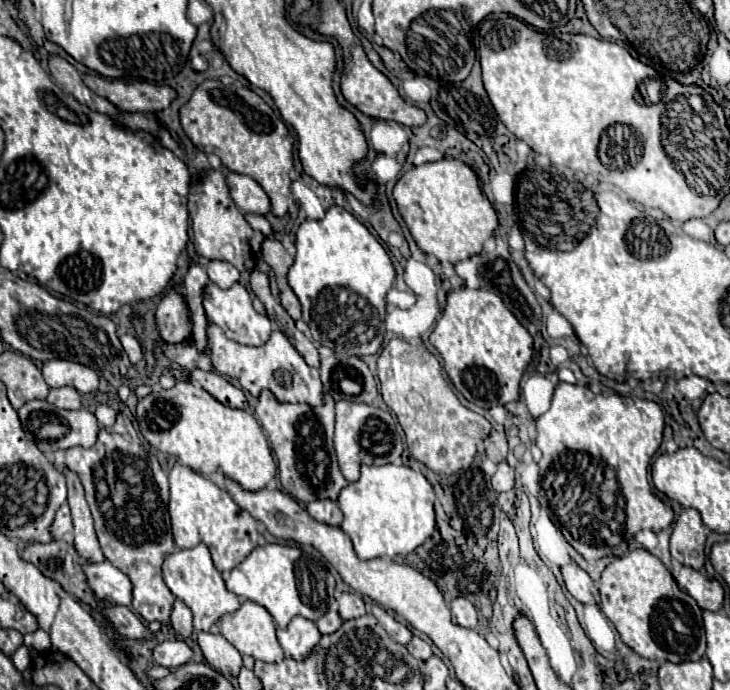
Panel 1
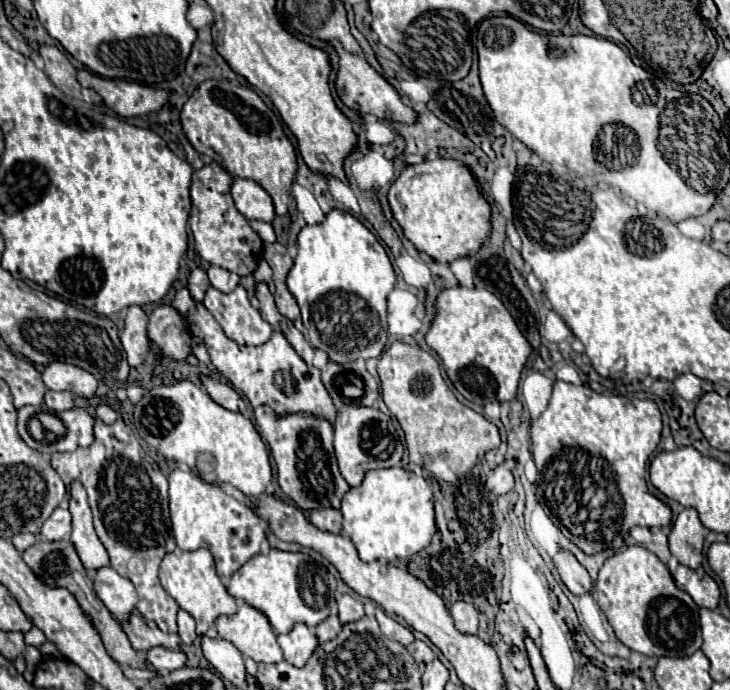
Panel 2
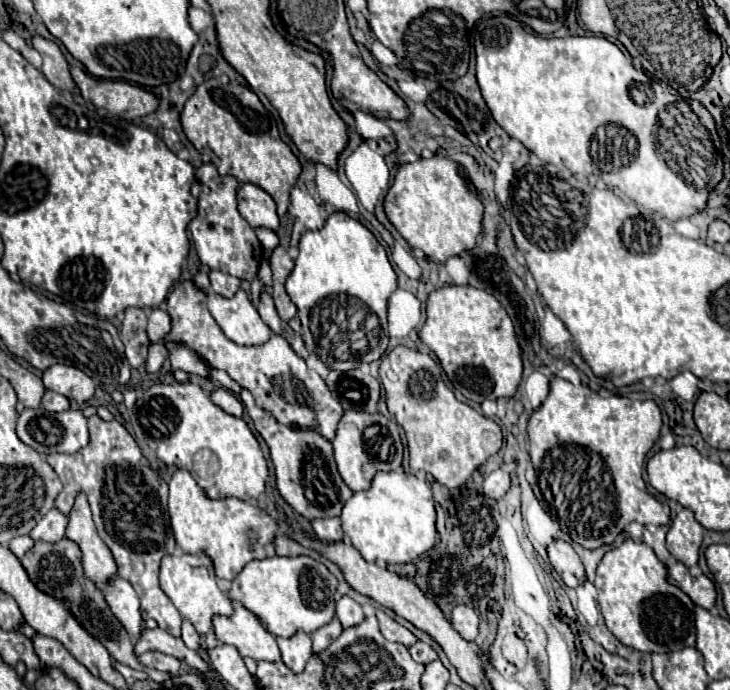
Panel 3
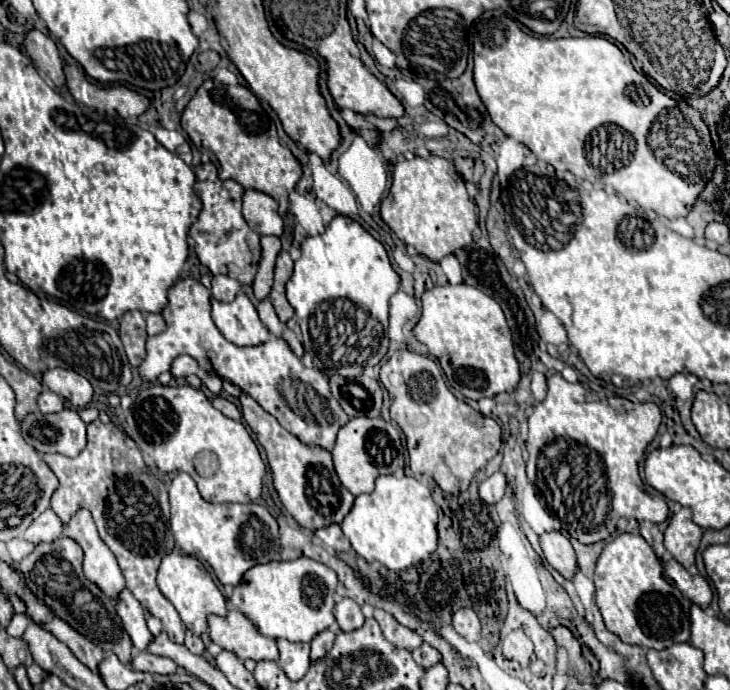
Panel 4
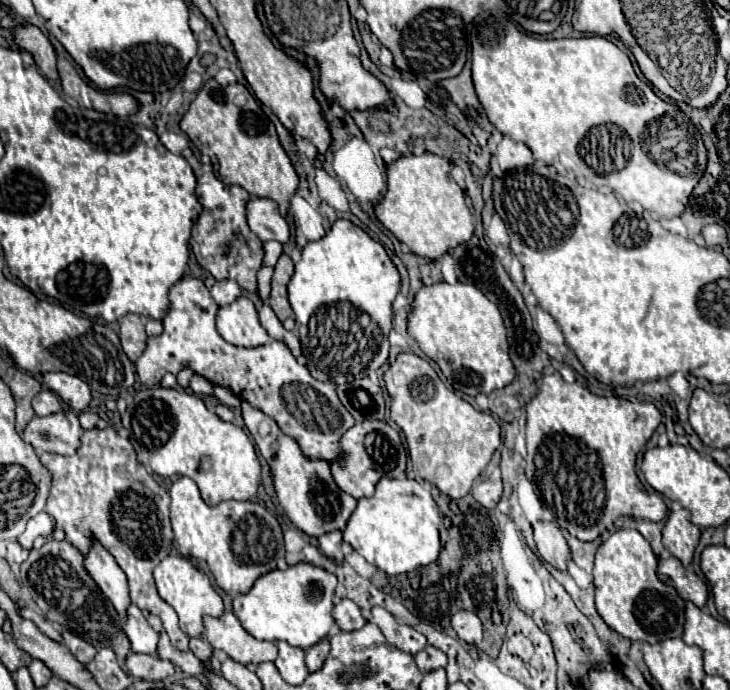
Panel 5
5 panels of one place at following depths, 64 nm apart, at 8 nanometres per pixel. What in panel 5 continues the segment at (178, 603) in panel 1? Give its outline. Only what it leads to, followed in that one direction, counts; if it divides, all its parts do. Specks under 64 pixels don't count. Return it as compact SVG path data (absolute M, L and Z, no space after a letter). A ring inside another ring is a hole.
M190 638L190 650L192 650L194 656L198 656L202 662L206 662L206 660L210 658L210 652L212 652L212 648L210 648L204 640L200 640L200 638Z

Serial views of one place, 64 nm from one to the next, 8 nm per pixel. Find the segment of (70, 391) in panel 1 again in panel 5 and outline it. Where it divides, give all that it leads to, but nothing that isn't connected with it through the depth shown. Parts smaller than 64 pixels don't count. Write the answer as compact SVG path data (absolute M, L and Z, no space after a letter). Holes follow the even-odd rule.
M42 390L34 400L32 400L32 406L34 406L34 412L38 416L48 416L48 414L54 414L54 412L60 412L62 406L60 406L60 400L54 392L50 390Z

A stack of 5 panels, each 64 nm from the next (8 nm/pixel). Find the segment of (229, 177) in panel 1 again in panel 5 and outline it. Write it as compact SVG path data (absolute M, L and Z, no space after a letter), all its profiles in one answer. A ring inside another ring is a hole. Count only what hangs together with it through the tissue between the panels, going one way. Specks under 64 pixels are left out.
M252 196L246 204L246 218L250 230L262 240L278 240L278 242L288 242L288 224L286 220L278 214L278 204L270 198L258 198Z

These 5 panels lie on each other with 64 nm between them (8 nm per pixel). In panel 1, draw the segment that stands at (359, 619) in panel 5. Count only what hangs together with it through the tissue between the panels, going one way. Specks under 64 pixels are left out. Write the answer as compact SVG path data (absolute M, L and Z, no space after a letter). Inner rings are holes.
M344 592L344 594L338 598L338 604L340 604L340 616L342 616L344 620L360 618L360 616L364 616L364 614L366 614L364 600L362 600L358 594Z

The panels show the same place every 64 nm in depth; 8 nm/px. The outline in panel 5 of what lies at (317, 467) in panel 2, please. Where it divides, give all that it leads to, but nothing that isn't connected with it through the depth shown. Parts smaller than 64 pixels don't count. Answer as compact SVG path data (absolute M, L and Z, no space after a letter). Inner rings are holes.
M242 400L242 416L260 454L268 460L274 476L278 502L288 514L288 518L294 522L294 526L298 526L308 536L320 536L330 530L344 530L350 514L356 508L356 498L338 488L330 472L330 462L304 456L294 438L286 436L268 414L264 414L260 408L246 400Z

